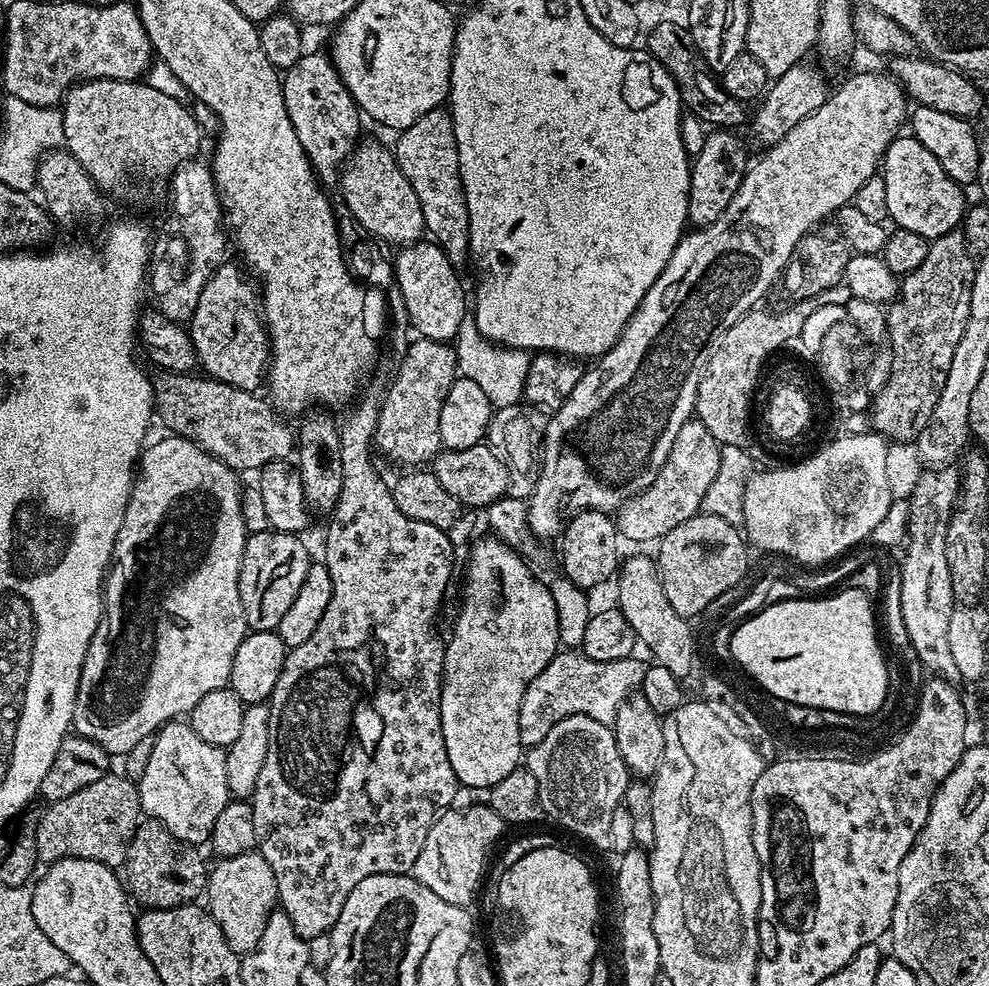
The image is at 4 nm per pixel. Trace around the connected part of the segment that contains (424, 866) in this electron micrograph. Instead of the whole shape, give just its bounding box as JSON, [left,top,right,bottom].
[411,807,506,908]

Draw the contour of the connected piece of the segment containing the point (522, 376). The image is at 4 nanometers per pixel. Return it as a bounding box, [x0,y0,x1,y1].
[454,314,532,409]

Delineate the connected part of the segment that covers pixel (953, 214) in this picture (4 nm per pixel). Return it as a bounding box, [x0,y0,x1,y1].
[882,134,966,242]

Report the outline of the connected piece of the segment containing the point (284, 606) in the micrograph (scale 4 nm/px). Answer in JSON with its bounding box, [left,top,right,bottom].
[239,528,312,632]

